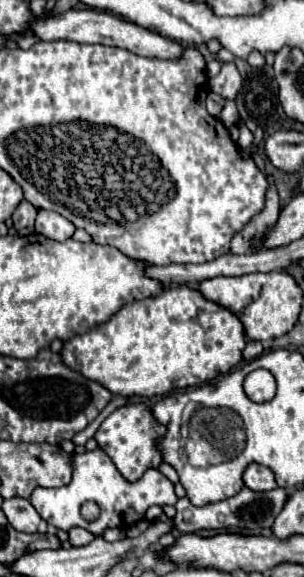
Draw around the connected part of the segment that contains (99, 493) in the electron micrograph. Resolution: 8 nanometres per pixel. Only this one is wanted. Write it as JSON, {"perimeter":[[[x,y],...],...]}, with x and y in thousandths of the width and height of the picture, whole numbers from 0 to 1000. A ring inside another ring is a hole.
{"perimeter":[[[316,778],[316,782],[283,782],[270,789],[243,785],[237,789],[237,809],[243,809],[243,820],[237,820],[237,834],[230,841],[211,841],[211,844],[184,844],[184,847],[132,847],[118,844],[105,861],[99,861],[99,872],[112,875],[112,882],[125,886],[125,893],[204,917],[204,920],[230,920],[243,913],[270,913],[270,917],[289,917],[303,927],[336,927],[349,917],[414,917],[441,906],[454,906],[487,879],[500,875],[579,875],[579,854],[572,854],[572,841],[513,813],[493,813],[474,820],[467,830],[454,830],[447,837],[421,837],[395,820],[388,813],[375,809],[368,795],[336,782],[336,778]],[[276,868],[316,868],[329,875],[329,896],[316,903],[276,903],[263,896],[263,875]]]}

